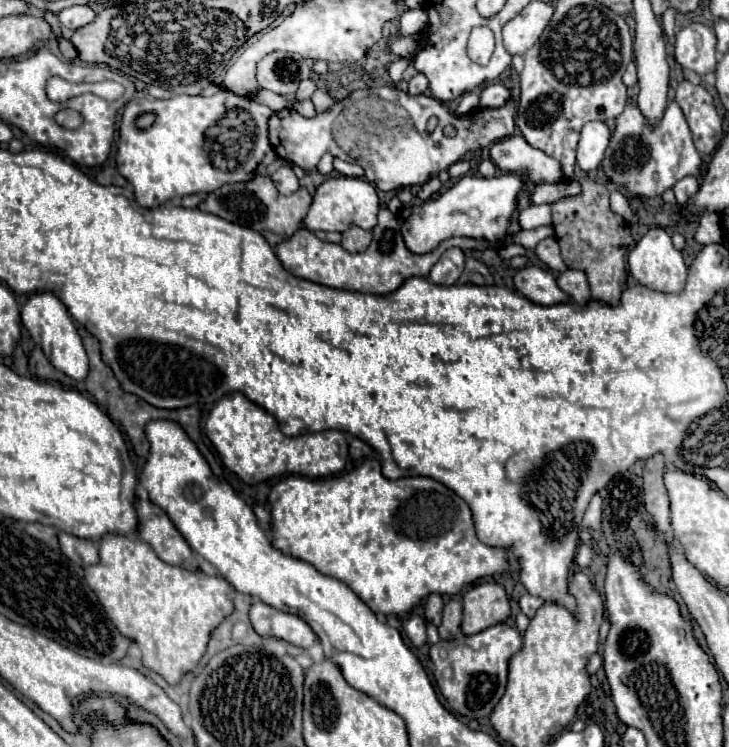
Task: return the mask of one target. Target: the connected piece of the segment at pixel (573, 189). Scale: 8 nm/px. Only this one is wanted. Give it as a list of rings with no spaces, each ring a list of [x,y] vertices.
[[[568,181],[568,183],[558,183],[558,185],[538,185],[530,199],[532,203],[554,203],[558,201],[560,197],[566,197],[566,195],[572,195],[572,193],[580,193],[580,185],[578,181]]]

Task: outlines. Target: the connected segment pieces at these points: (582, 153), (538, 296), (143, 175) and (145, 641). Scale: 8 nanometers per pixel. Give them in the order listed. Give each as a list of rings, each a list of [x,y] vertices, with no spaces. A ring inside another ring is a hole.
[[[588,121],[580,131],[580,141],[576,149],[576,161],[580,169],[594,171],[604,157],[608,141],[610,141],[610,129],[606,127],[606,123]]]
[[[522,267],[514,273],[516,289],[538,305],[556,305],[556,301],[568,301],[568,295],[556,285],[554,275],[540,267]]]
[[[220,89],[210,97],[172,95],[170,99],[132,99],[122,113],[118,171],[134,187],[138,205],[148,209],[160,207],[174,197],[212,193],[224,183],[250,181],[264,153],[272,149],[268,141],[268,119],[272,113],[270,107],[228,89]],[[146,113],[152,113],[154,121],[148,127],[140,127],[138,119]]]
[[[104,535],[100,539],[100,563],[86,567],[86,581],[104,605],[104,611],[116,629],[140,647],[144,667],[156,671],[170,685],[178,685],[190,669],[198,667],[206,653],[212,631],[234,611],[234,605],[228,599],[230,583],[226,579],[168,565],[138,537]]]

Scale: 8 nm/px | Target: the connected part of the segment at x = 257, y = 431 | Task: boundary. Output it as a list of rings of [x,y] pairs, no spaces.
[[[242,393],[224,395],[206,419],[206,437],[216,447],[222,463],[244,483],[256,483],[286,471],[306,477],[328,477],[340,473],[348,459],[348,441],[342,431],[320,431],[298,437],[284,437],[276,419],[248,401]]]

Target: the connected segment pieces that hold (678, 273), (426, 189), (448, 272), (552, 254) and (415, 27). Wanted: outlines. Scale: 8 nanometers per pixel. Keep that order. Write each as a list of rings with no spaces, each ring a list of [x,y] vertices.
[[[650,229],[630,251],[628,255],[628,271],[630,275],[646,285],[648,289],[660,291],[660,293],[680,293],[686,285],[686,263],[682,253],[672,245],[672,237],[664,229]]]
[[[434,175],[434,177],[430,177],[420,189],[418,189],[418,193],[416,193],[416,197],[418,199],[422,199],[422,201],[426,201],[426,199],[430,199],[438,189],[442,187],[442,183],[440,183],[440,179]]]
[[[446,249],[438,263],[430,271],[430,279],[436,285],[454,285],[464,269],[464,253],[462,249]]]
[[[554,237],[540,241],[540,243],[536,245],[534,253],[536,253],[536,257],[538,257],[548,269],[552,269],[552,271],[562,273],[562,271],[568,269],[566,263],[564,263],[564,259],[562,259],[562,255],[560,255],[560,247],[558,247],[558,243],[556,243]]]
[[[408,9],[408,11],[404,11],[402,17],[400,17],[400,29],[398,29],[396,35],[398,37],[410,37],[410,35],[420,33],[424,29],[426,19],[428,17],[424,17],[424,9],[416,9],[416,11]]]

